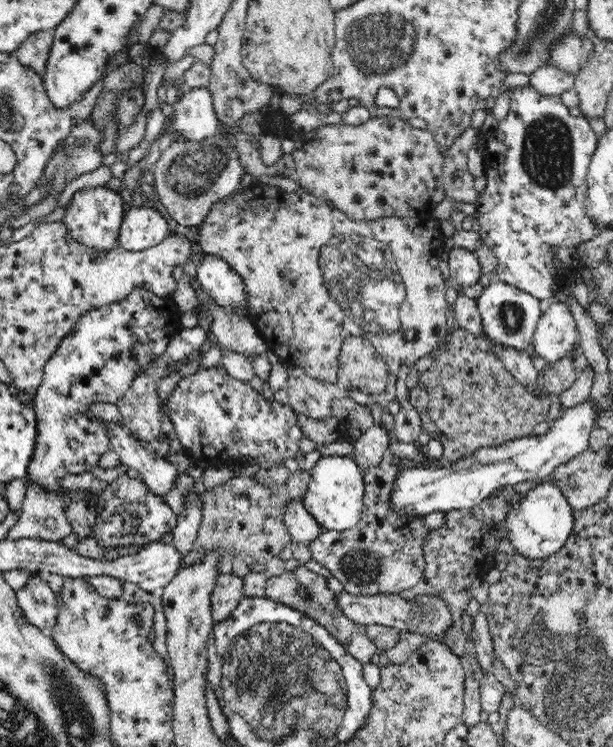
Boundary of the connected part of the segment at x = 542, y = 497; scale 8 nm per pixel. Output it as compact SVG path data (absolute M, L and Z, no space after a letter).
M539 481L535 488L531 488L524 493L524 497L516 503L516 508L513 508L507 516L506 526L508 529L507 538L511 542L512 546L516 548L517 552L530 559L543 559L556 554L564 543L568 540L568 537L574 530L574 515L573 508L570 507L570 503L564 493L560 490L559 486L549 481Z

